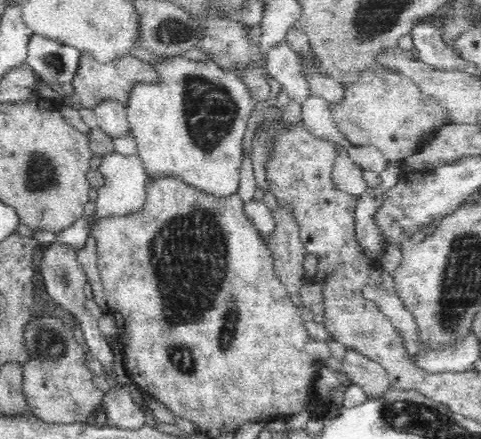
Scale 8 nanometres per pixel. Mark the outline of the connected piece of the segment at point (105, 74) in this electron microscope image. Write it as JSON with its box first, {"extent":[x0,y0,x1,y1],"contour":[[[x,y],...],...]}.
{"extent":[71,51,161,109],"contour":[[[83,51],[79,70],[71,84],[74,88],[73,95],[79,99],[81,106],[92,109],[98,102],[105,99],[117,100],[127,106],[129,96],[137,84],[158,84],[159,82],[161,82],[161,75],[156,66],[141,60],[138,54],[129,54],[116,61],[103,64],[95,60],[91,53]]]}

